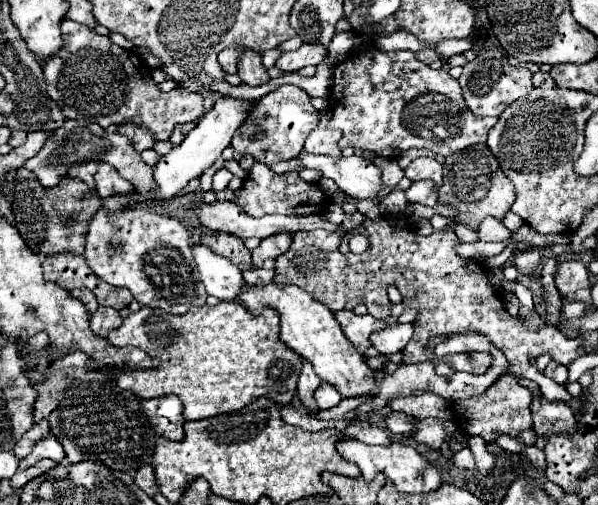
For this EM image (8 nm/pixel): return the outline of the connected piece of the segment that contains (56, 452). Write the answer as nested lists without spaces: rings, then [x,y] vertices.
[[[48,433],[46,437],[42,437],[42,439],[32,447],[32,453],[30,453],[26,459],[20,461],[20,467],[18,467],[18,469],[26,469],[26,467],[34,465],[36,461],[40,461],[40,459],[44,459],[44,457],[48,457],[48,459],[52,459],[52,461],[56,461],[56,463],[60,463],[60,461],[64,459],[64,447],[62,447],[62,443],[54,437],[54,433]]]

